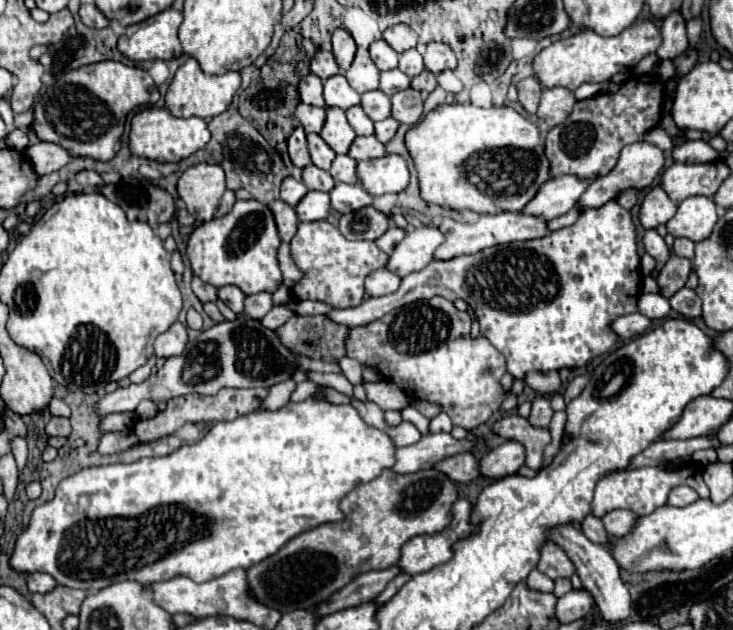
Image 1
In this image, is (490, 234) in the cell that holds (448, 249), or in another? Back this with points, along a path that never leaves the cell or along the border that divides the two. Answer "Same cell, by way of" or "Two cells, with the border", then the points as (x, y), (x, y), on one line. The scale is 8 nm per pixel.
Same cell, by way of (469, 246)

